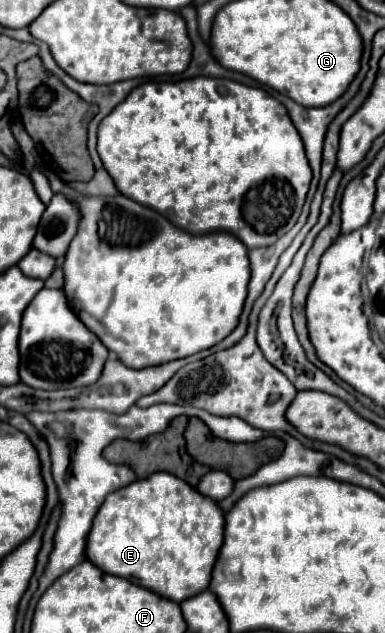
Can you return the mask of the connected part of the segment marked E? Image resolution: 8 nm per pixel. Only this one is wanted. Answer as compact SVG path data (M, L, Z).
M154 472L152 476L134 480L132 484L106 496L86 538L84 556L104 572L128 578L162 598L172 598L172 602L182 602L184 598L192 598L192 594L208 588L212 566L222 546L222 534L224 512L216 502L212 502L212 498L200 496L196 488L168 472Z

